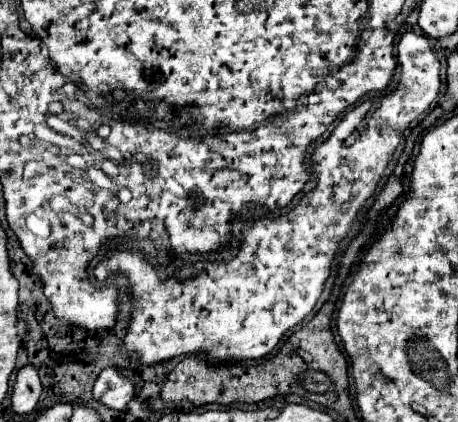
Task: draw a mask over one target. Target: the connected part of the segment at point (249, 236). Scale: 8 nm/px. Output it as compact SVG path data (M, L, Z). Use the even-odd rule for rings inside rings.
M404 33L398 43L398 63L400 63L400 85L396 91L372 97L352 111L338 123L328 141L316 147L312 155L312 165L318 173L316 187L306 193L300 203L278 219L258 219L244 221L244 241L236 257L224 263L198 263L196 277L178 281L174 277L160 281L156 269L146 261L142 251L110 251L104 261L96 267L96 279L106 281L116 271L126 275L132 285L136 311L126 329L124 345L126 351L138 353L138 361L144 365L156 365L160 361L174 359L178 355L190 355L196 351L206 351L222 361L242 361L260 359L268 355L280 337L302 323L308 313L318 303L324 281L330 277L330 267L338 255L340 241L348 235L352 223L356 221L360 209L376 193L376 187L392 159L396 147L402 141L404 131L420 113L424 113L430 103L440 93L440 63L430 47L430 41L418 33Z

